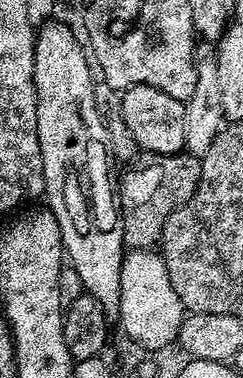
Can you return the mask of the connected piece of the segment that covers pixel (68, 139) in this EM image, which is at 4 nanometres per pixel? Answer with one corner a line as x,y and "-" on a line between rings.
57,18
50,19
48,22
40,25
40,27
36,29
35,35
37,37
37,41
35,42
35,70
33,71
33,77
35,78
35,90
37,91
37,133
39,134
39,150
43,154
43,178
45,179
44,199
47,201
47,206
51,211
53,211
53,213
55,214
55,218
59,222
59,230
61,231
61,247
63,249
64,255
67,257
68,263
73,266
76,273
79,274
80,278
82,279
82,286
84,288
84,291
88,293
88,295
93,296
95,298
95,302
99,302
99,306
103,306
103,310
105,311
105,317
107,317
110,322
113,322
116,321
121,315
121,311
119,310
119,302
121,301
121,262
125,259
127,255
127,249
125,247
125,229
121,227
119,207
117,208
117,204
119,205
119,200
118,197
115,195
115,184
114,181
113,184
111,181
109,181
109,160
111,161
111,149
109,146
109,135
107,134
107,130
105,129
105,120
103,117
101,117
101,112
97,109
97,103
95,102
95,90
93,89
95,83
95,77
93,77
94,69
91,67
90,57
87,55
86,49
83,47
83,44
83,49
81,49
81,44
79,41
77,41
76,34
73,33
67,25
60,24
60,22
57,21

